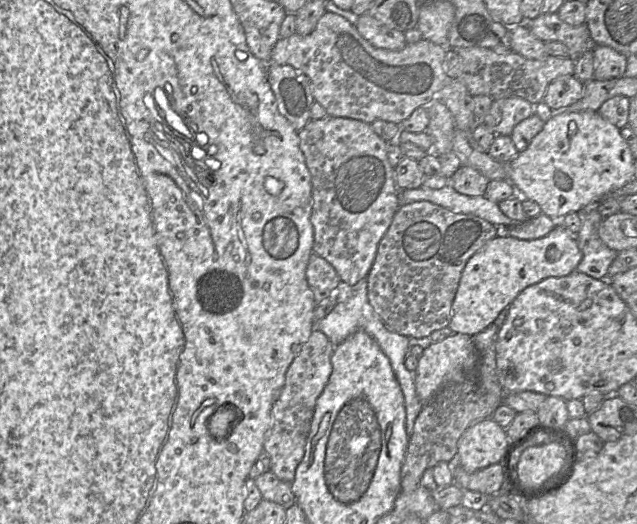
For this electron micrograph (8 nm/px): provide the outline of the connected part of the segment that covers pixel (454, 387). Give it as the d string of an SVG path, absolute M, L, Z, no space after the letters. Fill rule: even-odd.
M494 322L483 331L471 336L479 354L475 375L463 380L452 380L426 402L416 418L413 432L401 467L401 493L410 493L419 485L424 471L437 463L457 461L458 440L472 424L490 418L504 400L504 390L498 381L496 366L496 341L499 327Z

